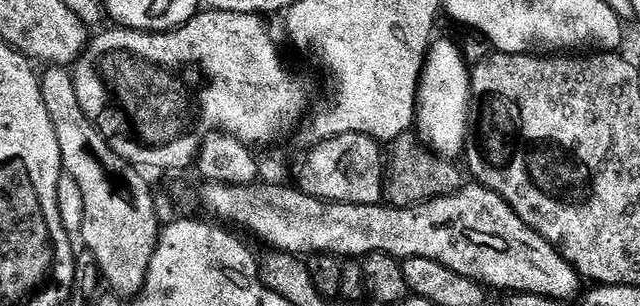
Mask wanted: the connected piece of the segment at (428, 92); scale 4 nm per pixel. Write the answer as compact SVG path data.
M449 41L432 42L426 56L425 64L421 70L421 78L417 86L417 111L415 114L416 132L421 132L420 140L437 157L441 159L455 159L465 149L465 136L469 133L469 101L474 100L473 86L471 84L470 66L465 66L465 57Z

